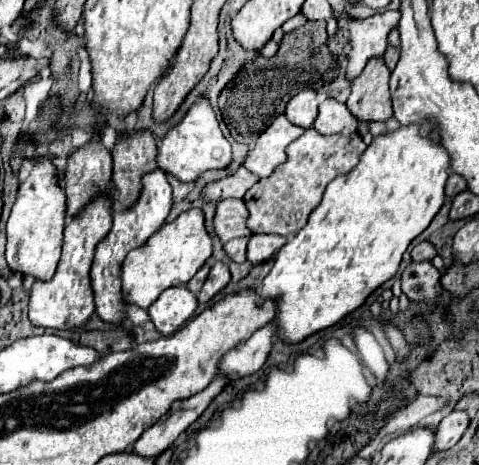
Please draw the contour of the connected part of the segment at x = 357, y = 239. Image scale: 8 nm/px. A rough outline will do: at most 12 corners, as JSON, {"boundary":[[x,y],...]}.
{"boundary":[[420,124],[372,140],[276,254],[286,342],[390,280],[444,204]]}

